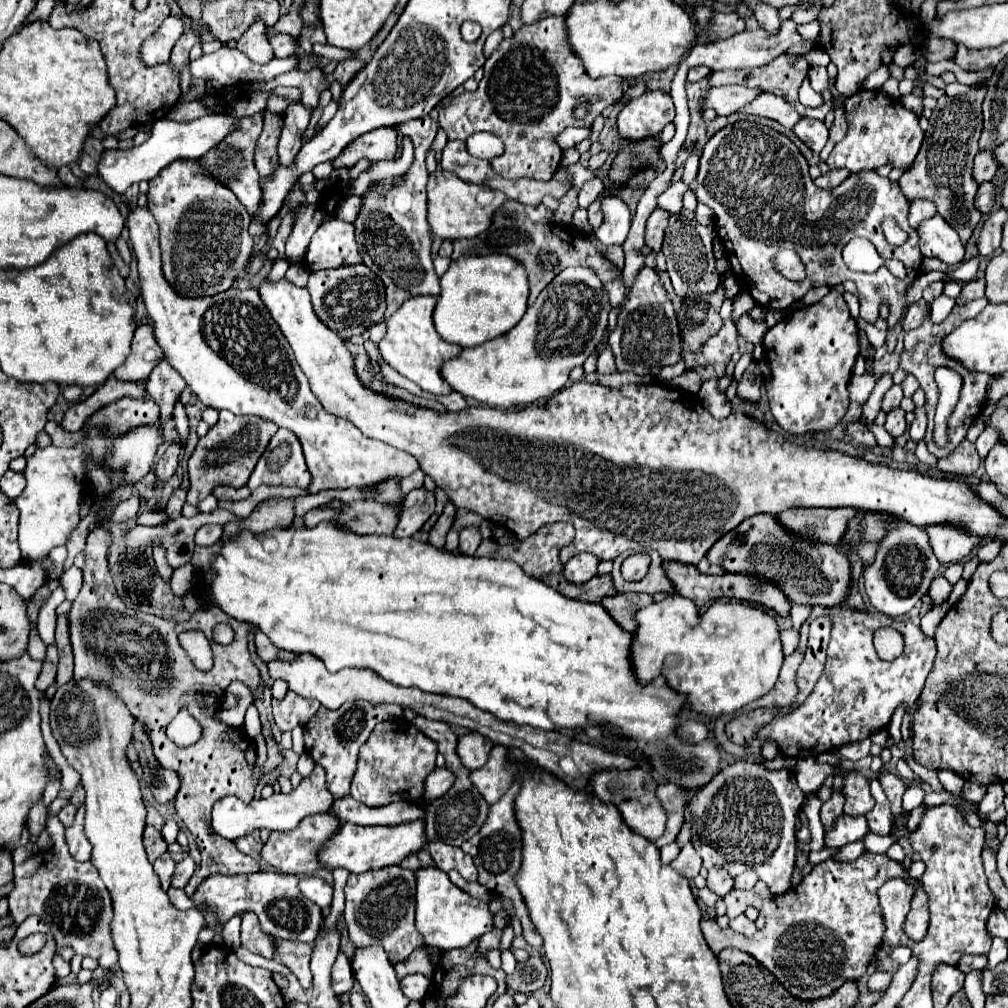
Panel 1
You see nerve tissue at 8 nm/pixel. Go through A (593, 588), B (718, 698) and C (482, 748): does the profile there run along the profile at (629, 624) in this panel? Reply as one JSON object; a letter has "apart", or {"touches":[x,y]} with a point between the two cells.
{"A":{"touches":[607,596]},"B":{"touches":[637,612]},"C":"apart"}

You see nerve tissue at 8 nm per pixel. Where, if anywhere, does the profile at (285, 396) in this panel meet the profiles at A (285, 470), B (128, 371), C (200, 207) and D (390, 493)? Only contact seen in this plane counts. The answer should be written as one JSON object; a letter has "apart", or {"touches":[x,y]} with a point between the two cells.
{"A":{"touches":[302,450]},"B":{"touches":[155,339]},"C":{"touches":[161,266]},"D":{"touches":[385,481]}}

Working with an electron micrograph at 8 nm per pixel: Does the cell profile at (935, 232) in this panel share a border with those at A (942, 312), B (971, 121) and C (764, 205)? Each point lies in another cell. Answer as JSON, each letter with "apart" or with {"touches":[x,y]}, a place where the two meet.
{"A":"apart","B":{"touches":[951,227]},"C":{"touches":[918,242]}}

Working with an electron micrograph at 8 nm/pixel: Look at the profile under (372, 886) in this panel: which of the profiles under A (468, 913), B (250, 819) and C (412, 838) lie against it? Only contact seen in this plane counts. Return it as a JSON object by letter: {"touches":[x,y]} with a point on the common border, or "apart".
{"A":{"touches":[414,911]},"B":"apart","C":{"touches":[375,868]}}

